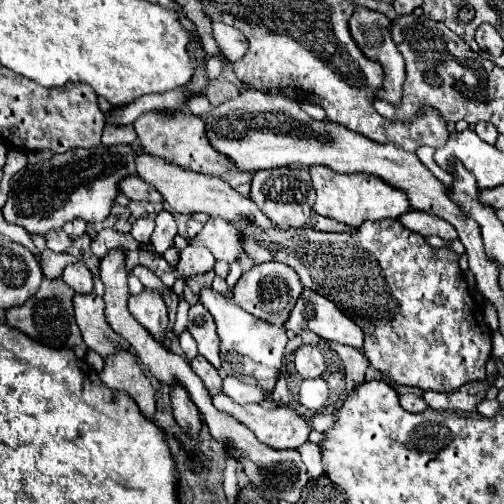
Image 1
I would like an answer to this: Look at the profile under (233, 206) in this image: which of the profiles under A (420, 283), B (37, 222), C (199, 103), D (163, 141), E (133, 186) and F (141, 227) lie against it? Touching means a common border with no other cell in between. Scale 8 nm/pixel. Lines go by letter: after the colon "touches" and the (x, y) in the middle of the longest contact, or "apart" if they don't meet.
A: touches (254, 223)
B: touches (134, 161)
C: apart
D: touches (179, 166)
E: touches (150, 184)
F: apart

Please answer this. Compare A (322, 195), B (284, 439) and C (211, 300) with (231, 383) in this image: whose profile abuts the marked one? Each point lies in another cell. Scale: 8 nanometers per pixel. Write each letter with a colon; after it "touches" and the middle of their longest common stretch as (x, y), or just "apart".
A: apart
B: touches (237, 402)
C: touches (248, 383)

